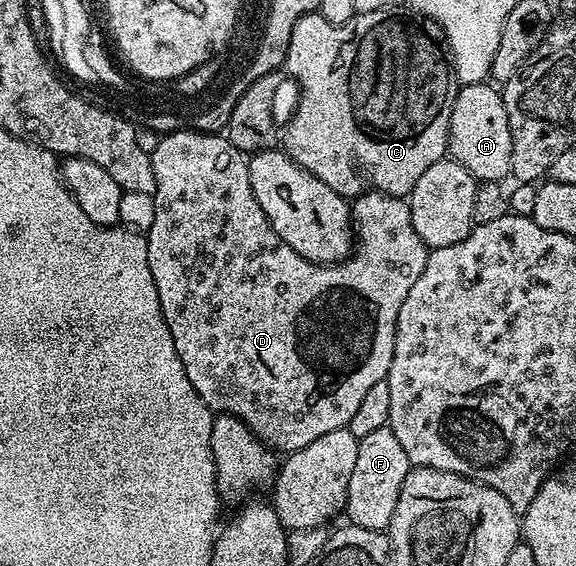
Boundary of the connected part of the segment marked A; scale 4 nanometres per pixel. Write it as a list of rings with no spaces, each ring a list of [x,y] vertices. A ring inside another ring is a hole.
[[[491,82],[466,83],[456,92],[456,100],[450,113],[448,130],[448,155],[462,169],[466,169],[477,181],[494,183],[509,178],[512,166],[510,153],[510,121],[506,117],[504,96],[491,87]]]

